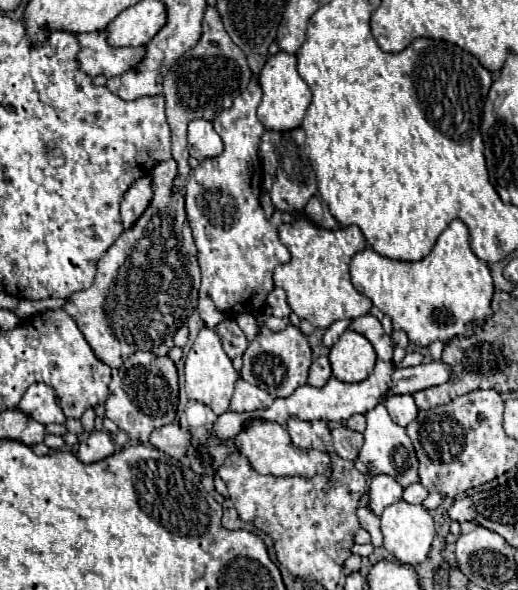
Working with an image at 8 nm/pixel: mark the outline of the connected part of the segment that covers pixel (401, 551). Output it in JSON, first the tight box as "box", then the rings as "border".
{"box":[381,500,435,566],"border":[[[403,500],[395,502],[393,506],[387,506],[381,514],[381,532],[383,532],[383,548],[395,556],[399,562],[417,566],[421,564],[431,548],[433,536],[435,536],[435,524],[431,514],[421,504],[407,504]]]}

